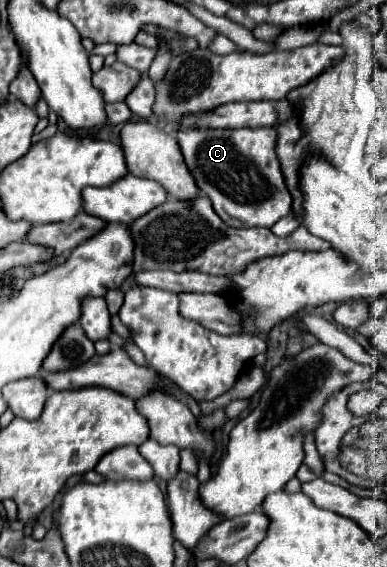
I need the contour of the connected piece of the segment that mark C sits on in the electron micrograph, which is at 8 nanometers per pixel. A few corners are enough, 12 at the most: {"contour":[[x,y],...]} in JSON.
{"contour":[[182,125],[214,211],[272,227],[292,209],[276,129]]}

